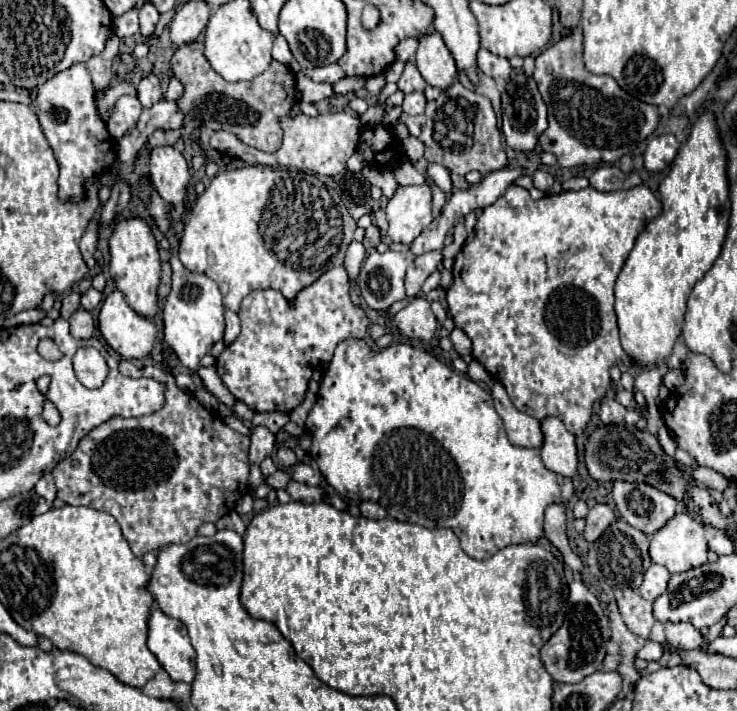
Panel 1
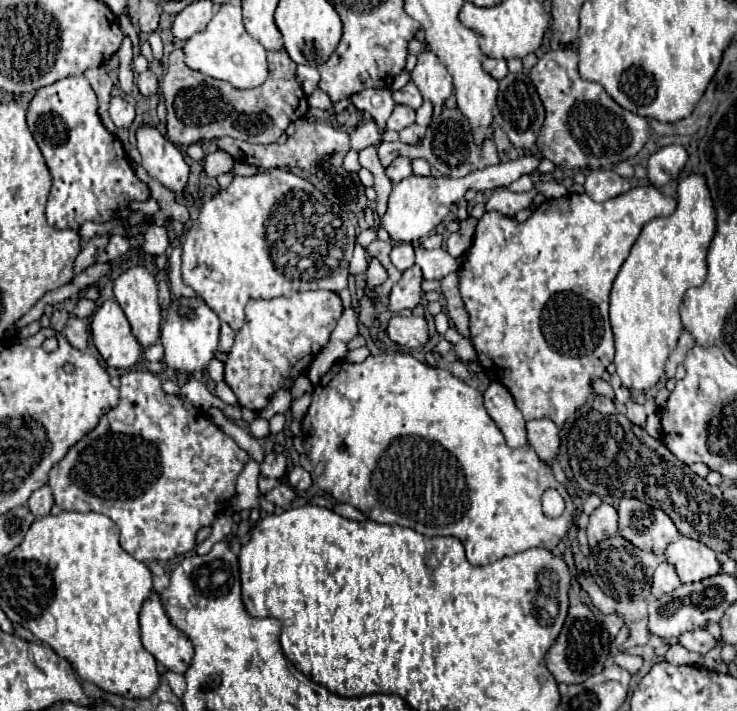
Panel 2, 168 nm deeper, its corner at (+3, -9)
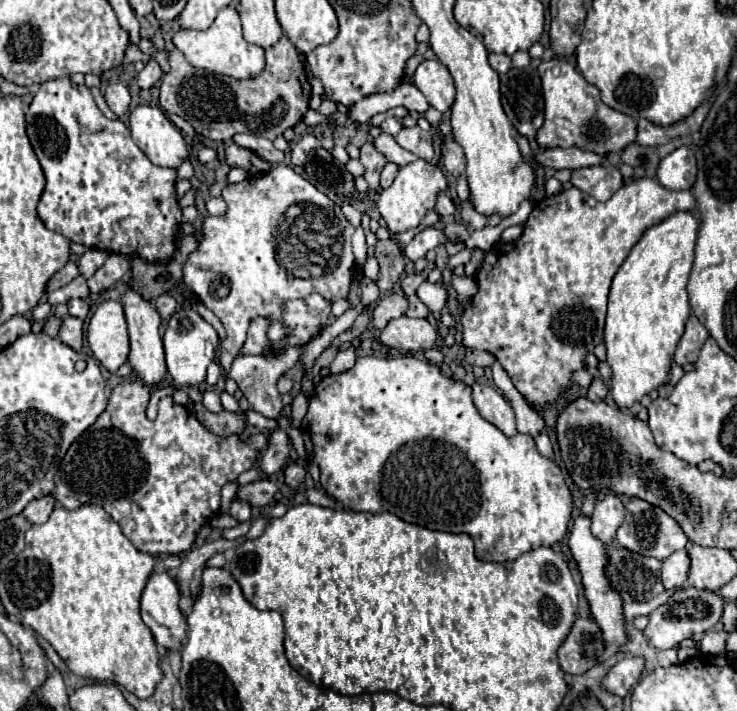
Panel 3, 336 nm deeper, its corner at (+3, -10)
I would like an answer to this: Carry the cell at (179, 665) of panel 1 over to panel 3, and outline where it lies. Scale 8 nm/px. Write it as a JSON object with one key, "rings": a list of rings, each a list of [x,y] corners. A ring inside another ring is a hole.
{"rings":[[[153,572],[141,596],[143,622],[151,628],[155,642],[169,650],[179,650],[187,632],[179,598],[179,586],[169,572]]]}

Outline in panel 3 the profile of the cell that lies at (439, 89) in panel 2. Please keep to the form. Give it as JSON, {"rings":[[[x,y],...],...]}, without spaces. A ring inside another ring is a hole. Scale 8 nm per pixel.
{"rings":[[[423,60],[415,70],[413,84],[423,92],[427,102],[445,112],[455,100],[455,84],[449,70],[439,60]]]}

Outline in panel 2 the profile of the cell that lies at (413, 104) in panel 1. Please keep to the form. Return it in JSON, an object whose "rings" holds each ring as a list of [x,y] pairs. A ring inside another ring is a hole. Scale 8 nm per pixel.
{"rings":[[[395,105],[391,117],[387,119],[387,129],[401,131],[413,123],[415,123],[415,109],[411,109],[407,105]]]}

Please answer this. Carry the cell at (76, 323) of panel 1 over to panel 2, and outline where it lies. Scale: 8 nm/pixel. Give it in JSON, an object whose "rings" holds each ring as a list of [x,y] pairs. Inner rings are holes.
{"rings":[[[75,315],[69,317],[65,329],[63,329],[63,335],[67,337],[67,341],[79,349],[79,351],[85,351],[87,349],[87,339],[89,339],[89,331],[87,331],[87,323],[83,319],[77,319]]]}

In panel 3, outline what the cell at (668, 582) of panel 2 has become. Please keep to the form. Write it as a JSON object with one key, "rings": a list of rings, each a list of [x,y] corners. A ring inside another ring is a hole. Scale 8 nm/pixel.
{"rings":[[[677,550],[673,552],[661,568],[661,578],[663,578],[663,586],[665,588],[681,588],[687,582],[687,574],[689,574],[689,554],[687,550]]]}

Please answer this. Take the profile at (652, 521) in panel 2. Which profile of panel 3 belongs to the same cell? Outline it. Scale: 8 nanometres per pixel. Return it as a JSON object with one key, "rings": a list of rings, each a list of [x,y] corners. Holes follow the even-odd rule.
{"rings":[[[631,498],[627,502],[625,520],[617,530],[617,544],[621,548],[627,548],[629,552],[637,552],[641,556],[653,556],[657,560],[665,560],[675,550],[685,548],[687,536],[685,536],[683,528],[677,524],[677,520],[673,520],[667,512],[651,506],[649,502],[641,500],[641,498]]]}

